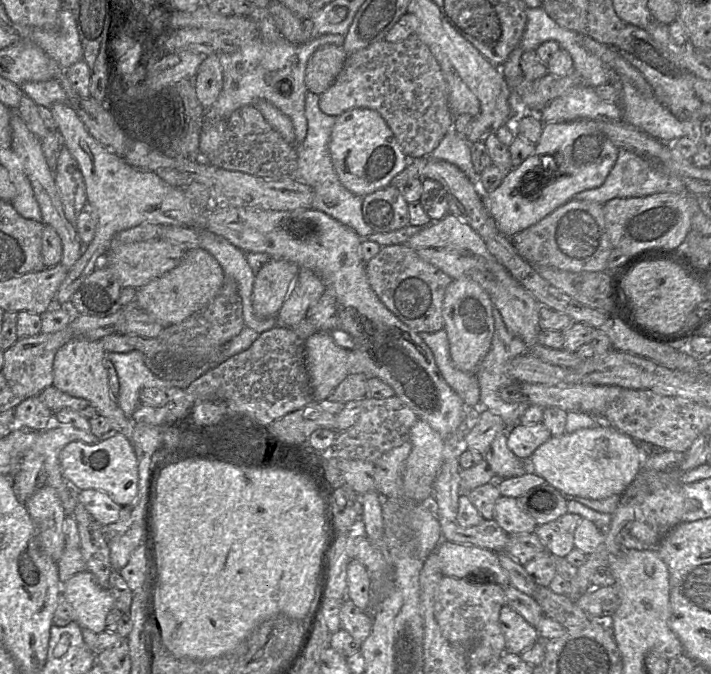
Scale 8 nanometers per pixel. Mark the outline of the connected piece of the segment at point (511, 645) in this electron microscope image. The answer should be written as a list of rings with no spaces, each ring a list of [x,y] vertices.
[[[508,605],[501,608],[499,622],[505,639],[506,652],[519,655],[540,641],[535,627]]]

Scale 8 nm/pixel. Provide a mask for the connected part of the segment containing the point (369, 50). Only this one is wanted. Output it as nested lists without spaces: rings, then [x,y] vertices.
[[[416,35],[396,43],[382,40],[347,56],[335,82],[319,96],[319,107],[335,118],[357,108],[377,111],[409,161],[430,157],[454,121],[439,64]]]

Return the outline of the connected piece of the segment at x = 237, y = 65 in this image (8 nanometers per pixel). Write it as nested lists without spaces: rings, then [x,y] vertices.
[[[328,34],[314,37],[303,44],[289,42],[284,37],[270,43],[258,35],[247,44],[241,45],[234,53],[218,55],[223,71],[223,87],[216,102],[208,109],[209,115],[226,119],[234,111],[265,99],[290,118],[295,132],[295,146],[298,146],[307,134],[305,100],[308,89],[305,72],[308,60],[325,45],[343,47],[344,40],[345,36]]]

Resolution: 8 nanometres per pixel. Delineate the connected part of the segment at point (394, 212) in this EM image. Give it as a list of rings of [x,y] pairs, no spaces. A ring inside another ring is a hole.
[[[391,185],[363,197],[362,216],[373,233],[394,232],[409,225],[408,203],[398,188]]]

